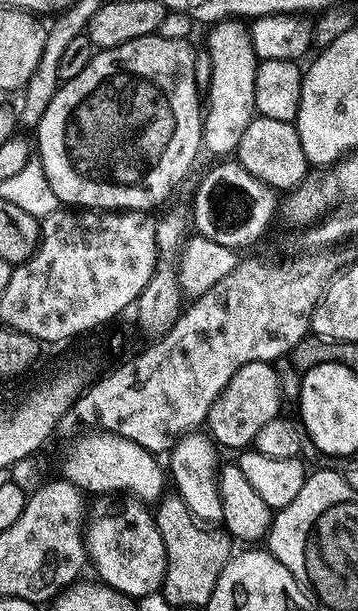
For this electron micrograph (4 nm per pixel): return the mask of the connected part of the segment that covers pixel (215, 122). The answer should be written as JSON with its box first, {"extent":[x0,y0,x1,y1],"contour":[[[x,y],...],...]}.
{"extent":[203,17,258,157],"contour":[[[228,17],[210,26],[209,30],[209,86],[207,110],[203,115],[203,145],[215,155],[225,157],[236,152],[243,129],[255,117],[255,73],[258,57],[253,51],[253,36],[240,18]]]}

